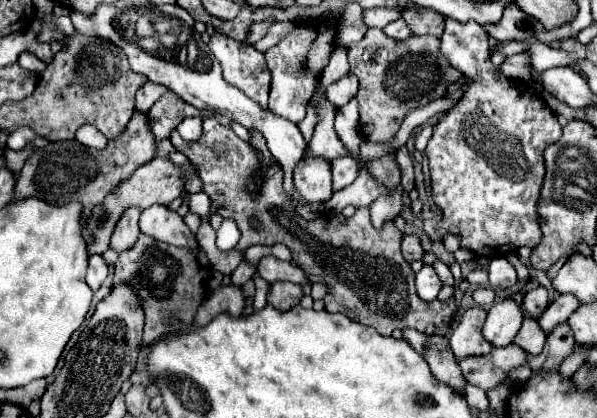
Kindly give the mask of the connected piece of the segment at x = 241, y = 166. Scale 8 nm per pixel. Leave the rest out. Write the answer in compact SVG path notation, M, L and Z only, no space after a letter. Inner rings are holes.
M207 118L203 122L203 136L199 140L187 142L177 130L173 130L171 142L175 150L183 152L193 164L197 164L199 178L205 186L203 190L211 196L211 212L239 224L241 240L237 250L247 250L253 244L285 244L291 250L295 264L311 282L327 284L327 312L343 312L355 322L373 326L383 336L391 336L397 328L417 328L423 332L429 324L447 326L453 318L457 310L455 298L449 298L447 302L425 302L417 296L415 272L401 256L403 234L393 222L385 224L383 230L375 230L369 220L369 208L359 208L353 218L321 214L315 222L303 220L297 216L291 198L287 198L283 190L281 164L277 164L275 158L265 162L261 152L249 142L243 142L231 128L217 122L217 118ZM249 180L259 182L257 192L247 188ZM253 218L259 220L259 228L251 224Z

